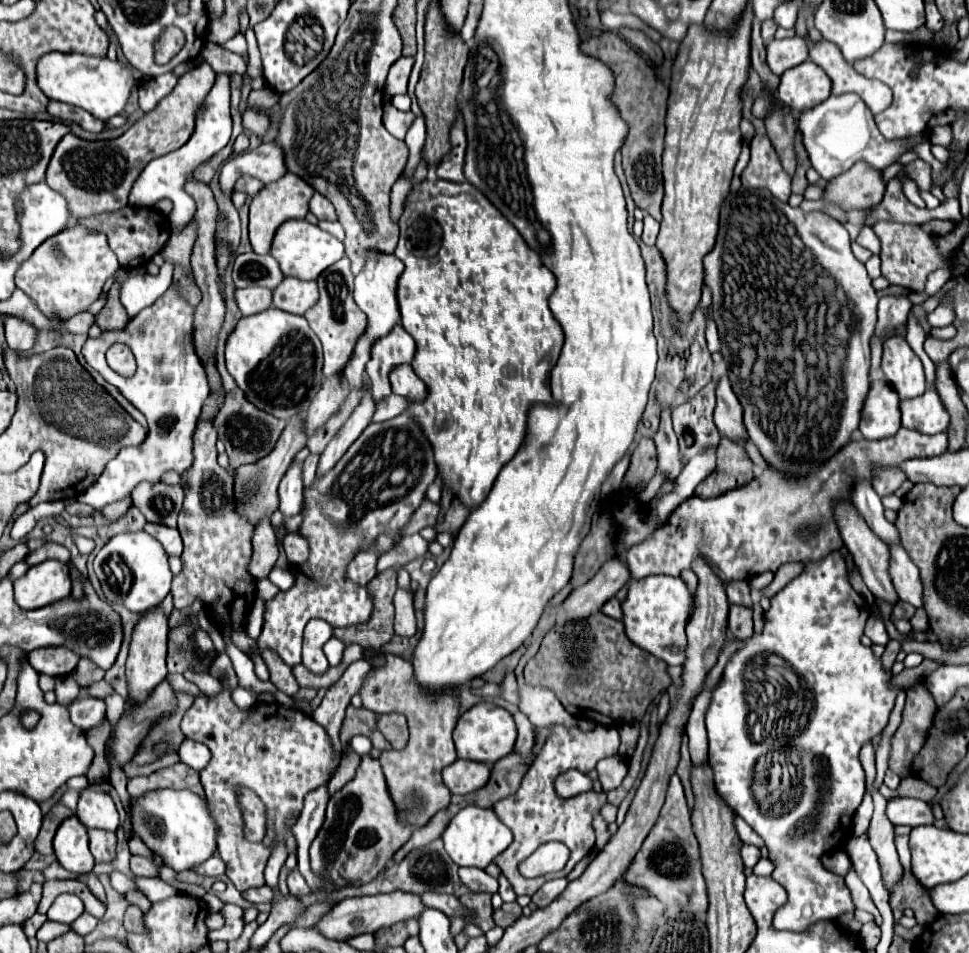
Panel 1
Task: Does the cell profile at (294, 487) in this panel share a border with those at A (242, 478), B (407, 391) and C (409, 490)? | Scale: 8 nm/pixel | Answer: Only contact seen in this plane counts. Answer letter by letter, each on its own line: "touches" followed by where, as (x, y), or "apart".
A: touches (279, 485)
B: apart
C: touches (302, 500)

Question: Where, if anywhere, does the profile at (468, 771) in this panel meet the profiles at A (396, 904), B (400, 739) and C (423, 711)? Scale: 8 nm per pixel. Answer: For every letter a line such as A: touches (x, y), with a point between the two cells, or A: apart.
A: apart
B: apart
C: touches (442, 778)

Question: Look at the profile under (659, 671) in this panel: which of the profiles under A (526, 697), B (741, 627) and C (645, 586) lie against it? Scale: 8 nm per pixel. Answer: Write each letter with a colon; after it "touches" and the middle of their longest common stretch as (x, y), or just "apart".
A: touches (554, 695)
B: apart
C: touches (641, 647)

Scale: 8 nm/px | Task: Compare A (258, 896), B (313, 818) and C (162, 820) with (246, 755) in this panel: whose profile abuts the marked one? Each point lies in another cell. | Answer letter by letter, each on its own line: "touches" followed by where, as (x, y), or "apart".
A: touches (253, 887)
B: touches (300, 812)
C: touches (215, 823)

